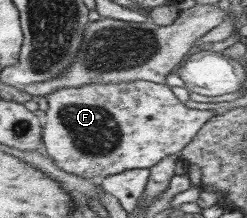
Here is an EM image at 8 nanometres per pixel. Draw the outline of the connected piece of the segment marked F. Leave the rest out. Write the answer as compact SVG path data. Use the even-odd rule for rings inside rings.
M152 81L94 82L80 87L66 87L48 94L48 109L44 118L42 141L47 155L64 171L90 179L97 175L108 177L127 169L151 168L170 154L180 153L187 143L216 110L188 108L180 102L170 86Z

